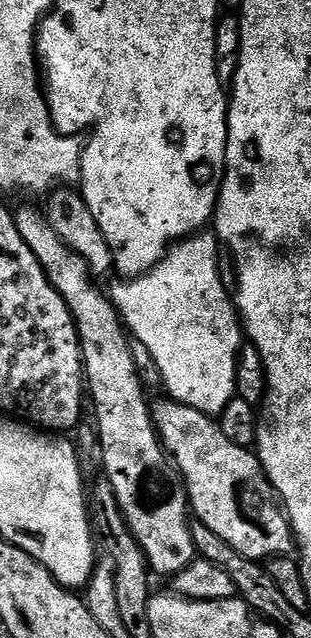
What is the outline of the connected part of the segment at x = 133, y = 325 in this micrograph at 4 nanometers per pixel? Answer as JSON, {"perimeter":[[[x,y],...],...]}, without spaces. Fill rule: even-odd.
{"perimeter":[[[194,233],[166,251],[146,275],[135,275],[117,281],[111,290],[111,298],[132,338],[147,345],[148,352],[162,374],[162,384],[168,398],[178,399],[191,409],[199,409],[204,415],[220,416],[223,409],[236,396],[235,361],[243,342],[243,328],[237,313],[237,304],[227,283],[221,280],[223,251],[216,234]]]}

